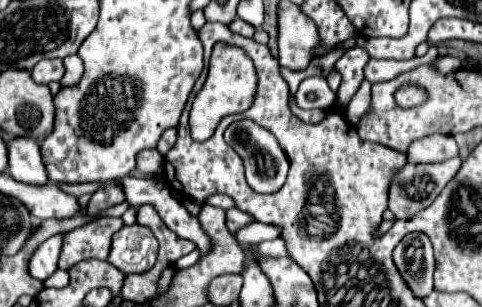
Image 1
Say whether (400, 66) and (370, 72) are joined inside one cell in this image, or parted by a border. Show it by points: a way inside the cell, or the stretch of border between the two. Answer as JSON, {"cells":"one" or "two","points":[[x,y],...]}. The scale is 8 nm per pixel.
{"cells":"one","points":[[372,77]]}

